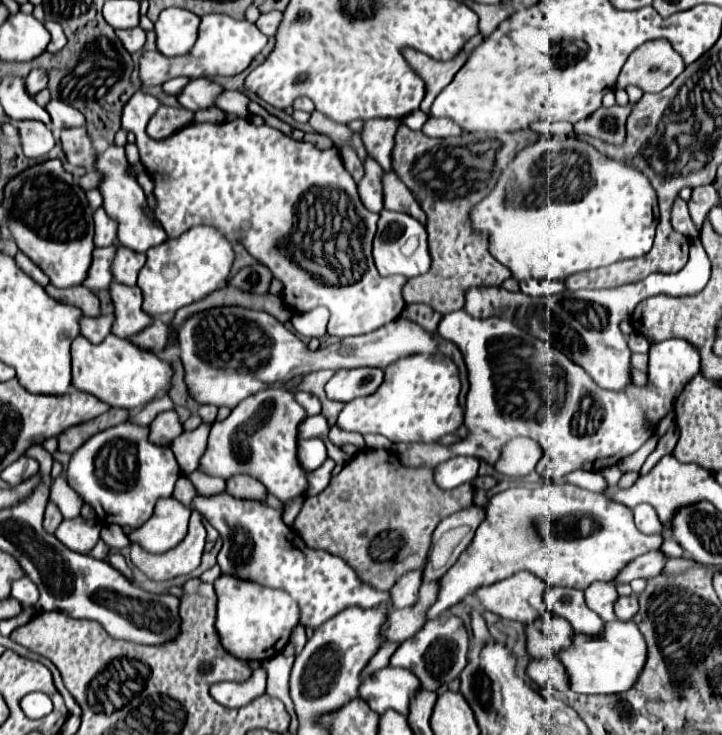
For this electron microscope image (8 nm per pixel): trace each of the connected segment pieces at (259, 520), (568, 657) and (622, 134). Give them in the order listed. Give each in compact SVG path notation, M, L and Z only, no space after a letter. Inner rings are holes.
M222 493L216 497L198 495L192 507L208 519L224 541L218 553L222 573L288 591L294 601L298 601L300 625L304 627L318 629L330 617L348 607L372 609L390 601L388 591L378 591L370 587L370 583L362 583L344 559L330 555L328 551L306 547L302 537L282 521L282 515L264 503L234 499L232 495Z
M612 621L606 623L606 629L600 637L574 635L574 645L568 651L562 651L560 661L564 663L570 685L576 693L584 695L614 695L624 693L634 687L634 681L646 665L646 639L638 631L634 621Z
M600 107L594 115L590 115L588 119L582 119L574 125L576 133L584 133L590 137L598 137L604 143L610 145L624 145L626 141L626 119L630 115L632 107Z

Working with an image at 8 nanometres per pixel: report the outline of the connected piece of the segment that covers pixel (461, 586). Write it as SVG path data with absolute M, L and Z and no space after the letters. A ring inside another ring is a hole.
M544 483L538 487L512 487L496 493L488 507L486 517L476 529L474 541L458 557L458 561L440 579L438 599L426 611L426 619L436 619L464 597L472 595L482 585L492 585L518 571L530 571L542 577L548 585L586 589L594 581L612 581L616 573L638 555L644 555L662 545L662 535L642 535L634 525L634 513L630 507L620 507L600 493L590 493L570 483Z

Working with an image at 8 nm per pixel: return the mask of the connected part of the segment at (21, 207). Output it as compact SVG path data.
M58 159L38 163L14 177L4 189L4 207L10 211L6 225L18 249L38 263L52 285L60 289L84 285L92 263L92 251L96 249L94 211L90 209L84 191L74 177L64 171Z

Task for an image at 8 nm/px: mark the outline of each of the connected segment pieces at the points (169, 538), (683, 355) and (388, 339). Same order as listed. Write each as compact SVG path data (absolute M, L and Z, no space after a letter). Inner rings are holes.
M174 497L158 499L154 515L140 529L130 533L130 541L148 553L170 551L186 537L190 513L192 511Z
M460 309L442 317L438 333L456 343L462 355L466 353L464 361L470 375L470 391L466 397L464 425L469 434L458 441L458 447L456 443L392 445L400 463L414 469L434 469L456 457L456 453L474 455L494 465L510 439L530 437L542 447L538 473L548 481L560 481L576 469L586 469L586 465L592 465L594 471L602 471L632 455L648 441L650 431L646 429L646 421L656 423L670 413L676 395L700 371L698 347L686 339L668 339L650 347L648 387L630 385L626 391L610 393L600 389L586 371L564 353L518 329L506 317L476 319ZM588 397L592 403L582 411L584 399Z
M212 307L194 313L178 329L180 357L186 369L186 385L198 403L234 409L240 401L268 385L284 385L296 375L306 375L320 369L356 369L380 367L386 369L396 359L416 353L436 353L436 333L422 331L408 319L396 319L378 331L346 337L326 349L310 351L294 333L268 313L246 307Z

